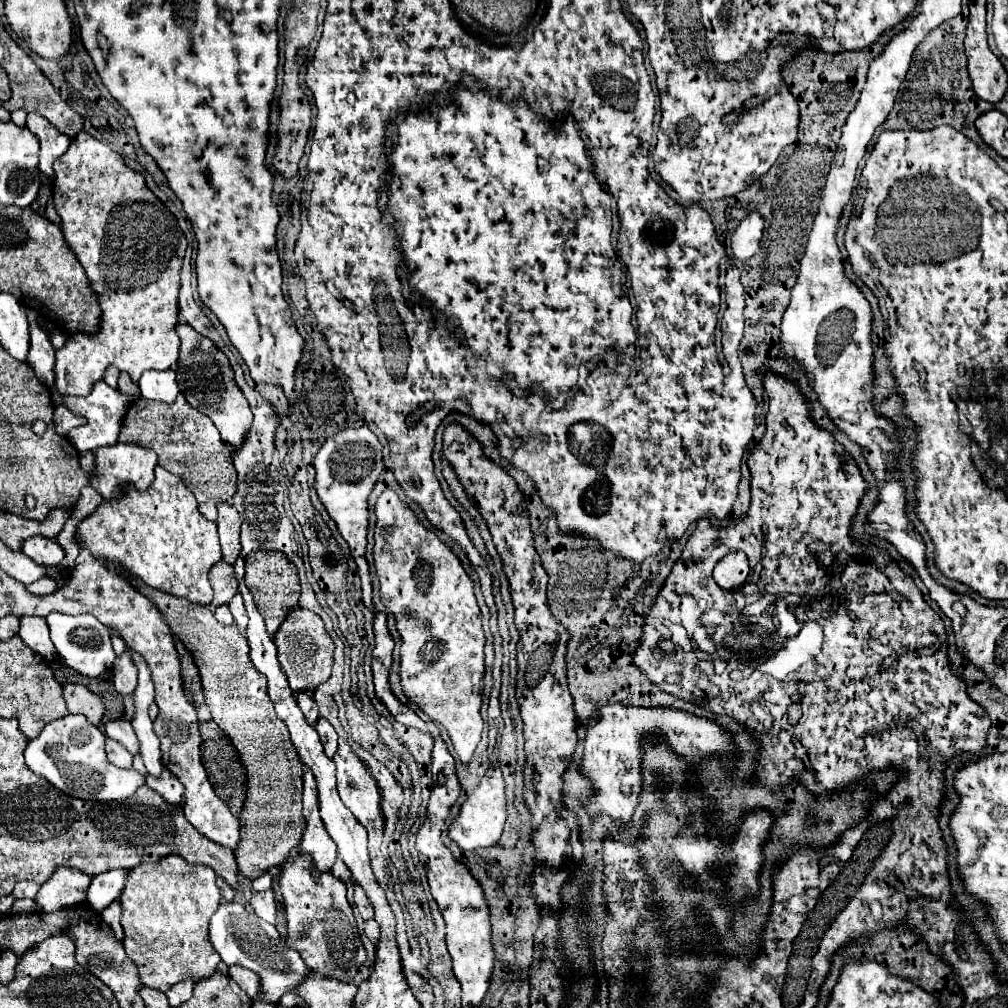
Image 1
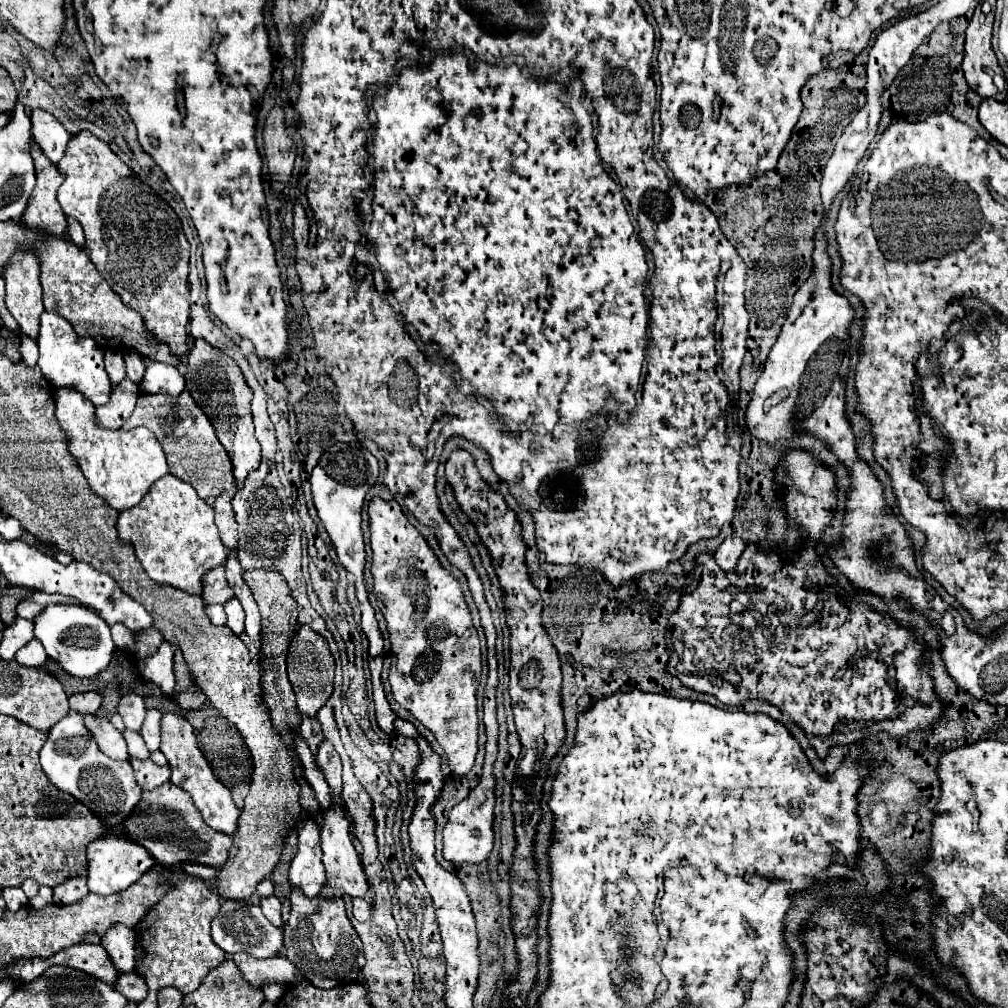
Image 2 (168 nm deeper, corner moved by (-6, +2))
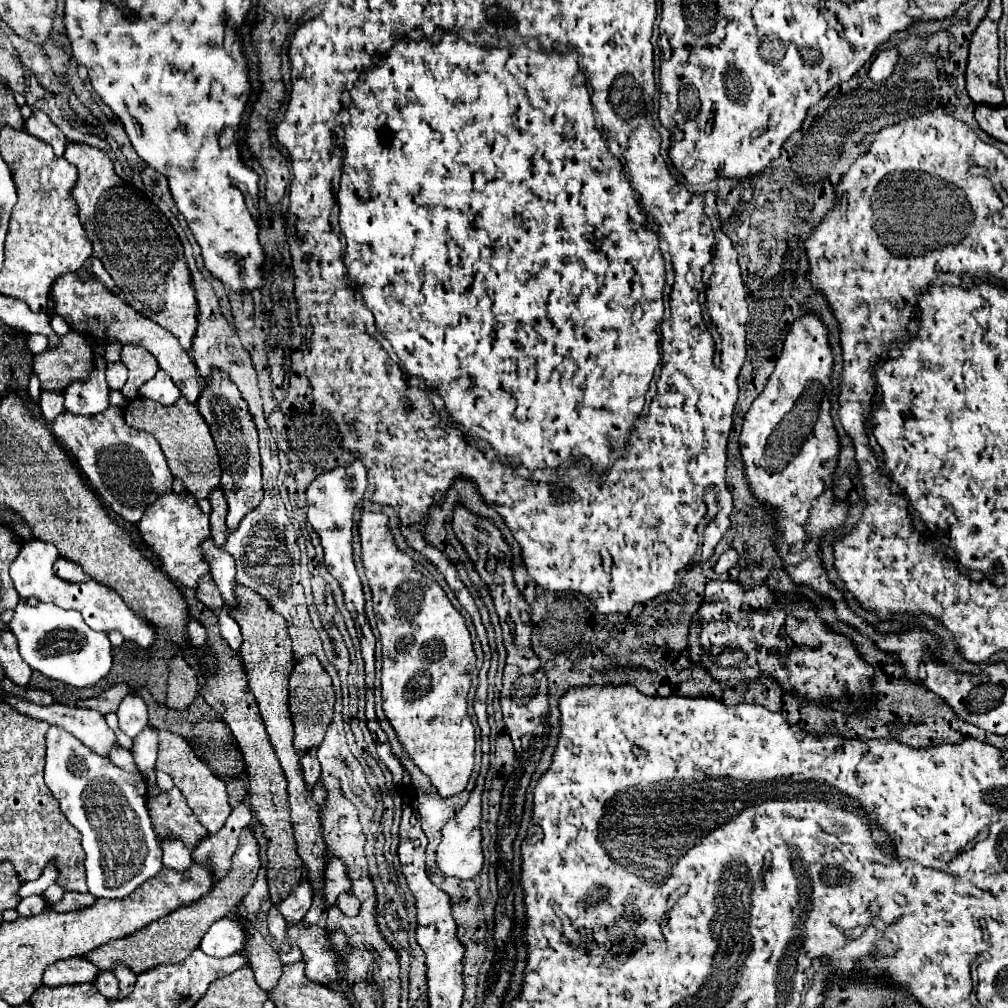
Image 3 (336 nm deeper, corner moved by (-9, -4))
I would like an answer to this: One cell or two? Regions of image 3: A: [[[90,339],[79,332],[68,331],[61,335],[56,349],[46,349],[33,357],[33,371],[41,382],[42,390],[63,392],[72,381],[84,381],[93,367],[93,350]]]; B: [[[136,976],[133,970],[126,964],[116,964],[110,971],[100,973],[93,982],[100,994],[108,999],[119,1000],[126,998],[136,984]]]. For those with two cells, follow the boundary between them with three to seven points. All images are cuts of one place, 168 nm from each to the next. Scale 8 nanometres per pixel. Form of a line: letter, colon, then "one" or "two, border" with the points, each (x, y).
A: one
B: two, border (108, 971), (116, 978), (119, 987), (119, 992), (112, 998)

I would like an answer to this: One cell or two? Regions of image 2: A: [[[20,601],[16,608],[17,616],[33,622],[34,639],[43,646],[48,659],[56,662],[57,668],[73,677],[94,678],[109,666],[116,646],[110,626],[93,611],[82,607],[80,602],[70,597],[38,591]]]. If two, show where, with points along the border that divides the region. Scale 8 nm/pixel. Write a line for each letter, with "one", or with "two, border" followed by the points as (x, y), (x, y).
A: two, border (79, 605), (68, 602), (49, 602), (33, 617), (33, 620)

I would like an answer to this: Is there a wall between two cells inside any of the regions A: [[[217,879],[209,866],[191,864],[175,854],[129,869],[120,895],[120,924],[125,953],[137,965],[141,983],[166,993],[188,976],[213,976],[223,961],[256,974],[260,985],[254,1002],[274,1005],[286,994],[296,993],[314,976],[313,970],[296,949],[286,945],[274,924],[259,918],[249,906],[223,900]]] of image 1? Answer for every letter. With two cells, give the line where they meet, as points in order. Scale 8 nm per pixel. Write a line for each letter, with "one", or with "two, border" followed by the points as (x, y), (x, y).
A: two, border (223, 900), (210, 916), (207, 925), (208, 941), (222, 960)

